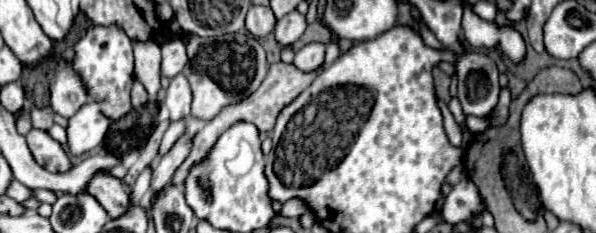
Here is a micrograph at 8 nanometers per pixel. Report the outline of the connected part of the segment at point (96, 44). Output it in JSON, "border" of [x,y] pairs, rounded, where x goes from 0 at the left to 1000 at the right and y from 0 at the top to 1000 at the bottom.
{"border":[[[149,112],[146,146],[122,197],[119,283],[136,326],[136,352],[156,438],[169,455],[169,481],[200,515],[220,481],[220,369],[223,369],[223,189],[210,137],[196,112]]]}

